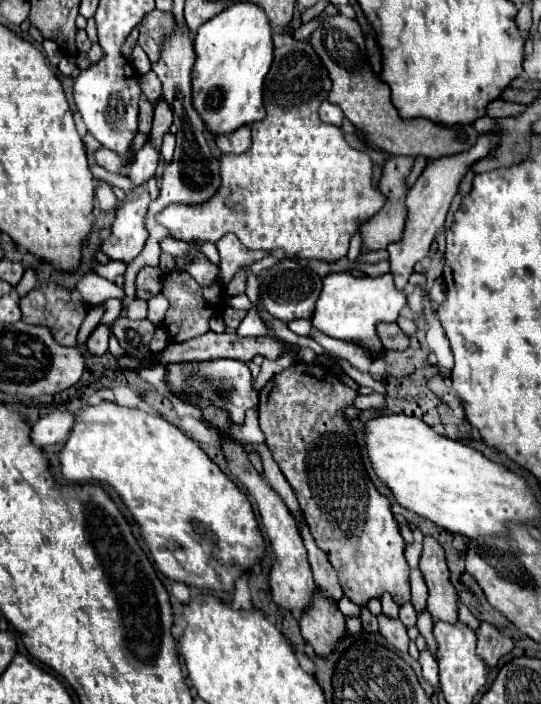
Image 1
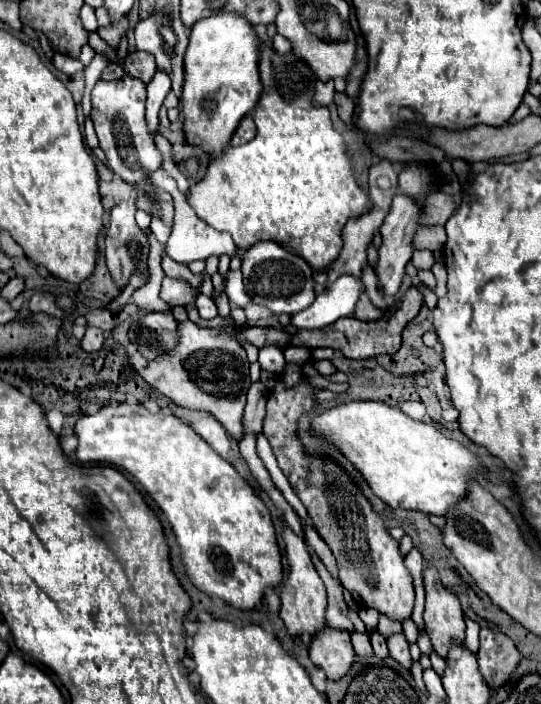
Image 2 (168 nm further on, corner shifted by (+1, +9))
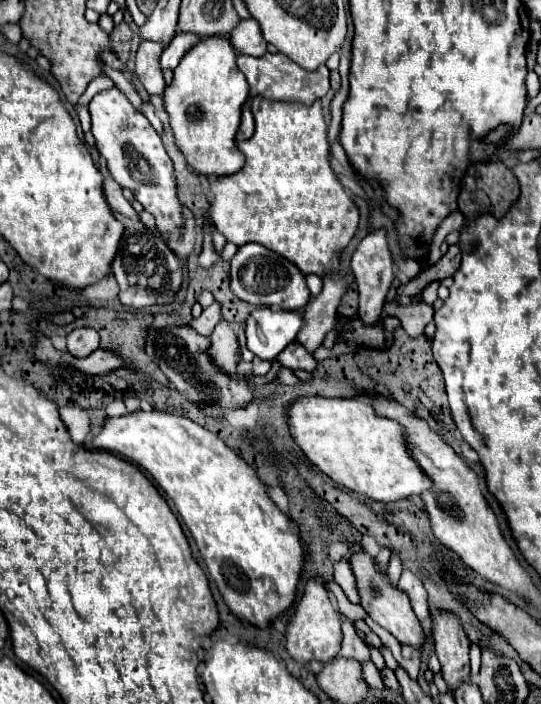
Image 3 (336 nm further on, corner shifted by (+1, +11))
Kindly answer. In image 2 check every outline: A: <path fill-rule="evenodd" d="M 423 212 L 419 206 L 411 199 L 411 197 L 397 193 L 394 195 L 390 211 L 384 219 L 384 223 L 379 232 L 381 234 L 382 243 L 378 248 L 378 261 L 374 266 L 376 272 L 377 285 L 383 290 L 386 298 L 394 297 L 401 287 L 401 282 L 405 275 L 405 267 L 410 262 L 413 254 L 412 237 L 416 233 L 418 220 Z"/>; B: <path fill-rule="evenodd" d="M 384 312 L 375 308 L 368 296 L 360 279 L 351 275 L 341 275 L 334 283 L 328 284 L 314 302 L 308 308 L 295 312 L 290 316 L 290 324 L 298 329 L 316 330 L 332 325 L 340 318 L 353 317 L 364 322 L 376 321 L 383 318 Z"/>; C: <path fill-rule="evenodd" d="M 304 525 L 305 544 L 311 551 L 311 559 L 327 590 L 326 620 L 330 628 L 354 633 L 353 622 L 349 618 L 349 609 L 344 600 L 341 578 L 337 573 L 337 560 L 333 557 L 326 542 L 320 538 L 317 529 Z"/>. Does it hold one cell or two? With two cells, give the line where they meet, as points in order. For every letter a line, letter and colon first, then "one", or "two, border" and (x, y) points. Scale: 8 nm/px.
A: one
B: two, border (364, 292), (355, 303), (353, 316)
C: two, border (312, 552), (321, 561), (331, 577), (340, 583)

